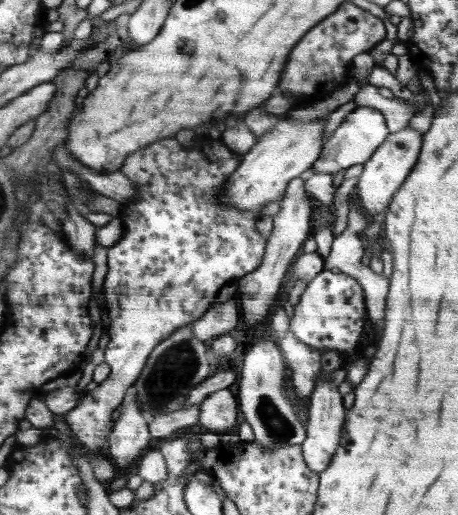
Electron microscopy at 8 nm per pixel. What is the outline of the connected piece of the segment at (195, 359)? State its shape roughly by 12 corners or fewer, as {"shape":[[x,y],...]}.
{"shape":[[186,325],[157,344],[135,399],[152,422],[184,408],[210,376]]}

